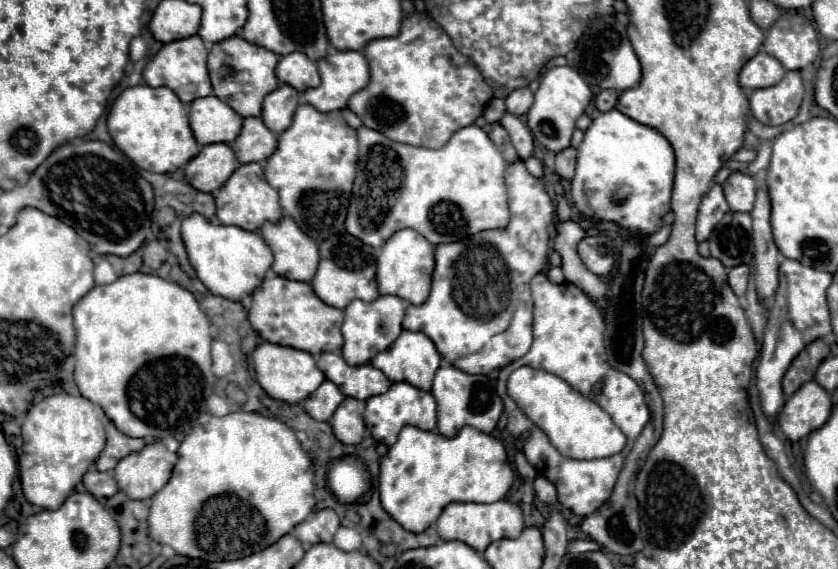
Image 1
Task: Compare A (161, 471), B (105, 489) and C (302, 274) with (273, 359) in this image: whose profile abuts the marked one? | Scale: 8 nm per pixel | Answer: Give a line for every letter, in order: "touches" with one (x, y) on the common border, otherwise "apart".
A: apart
B: apart
C: apart

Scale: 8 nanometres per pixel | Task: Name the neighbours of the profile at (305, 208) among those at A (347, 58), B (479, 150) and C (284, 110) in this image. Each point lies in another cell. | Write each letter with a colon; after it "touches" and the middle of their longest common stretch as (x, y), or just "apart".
A: touches (320, 110)
B: touches (354, 179)
C: touches (291, 119)

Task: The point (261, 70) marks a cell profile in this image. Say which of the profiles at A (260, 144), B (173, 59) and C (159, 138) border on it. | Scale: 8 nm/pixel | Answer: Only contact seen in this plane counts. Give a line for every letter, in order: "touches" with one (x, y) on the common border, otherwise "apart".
A: touches (252, 116)
B: touches (208, 71)
C: apart

